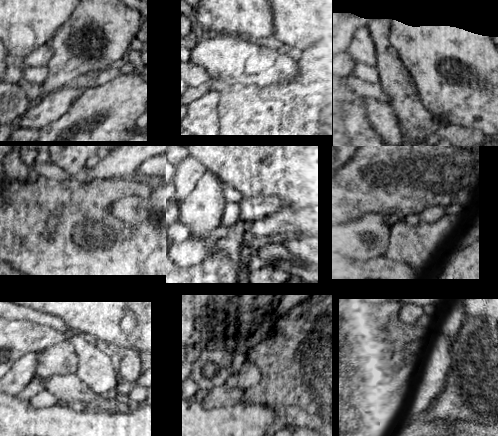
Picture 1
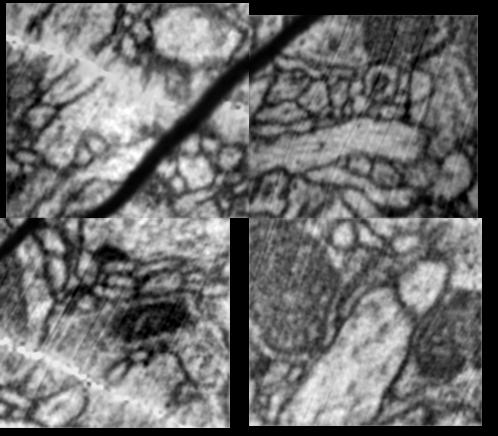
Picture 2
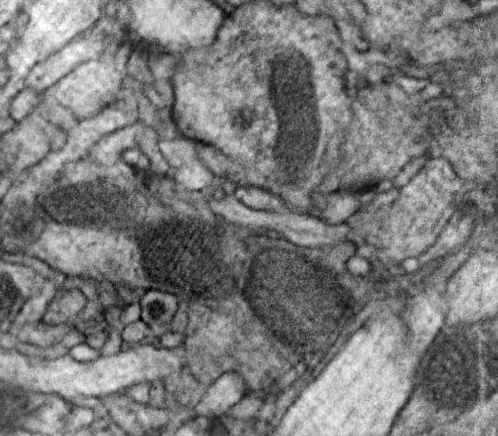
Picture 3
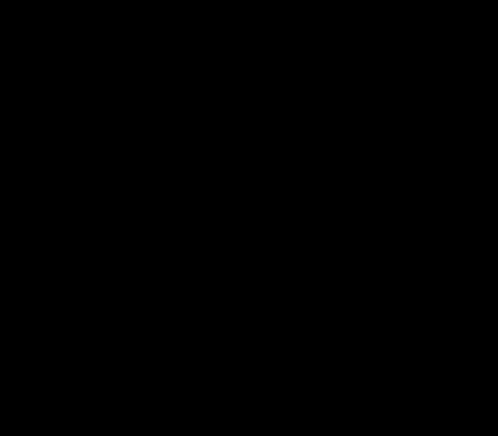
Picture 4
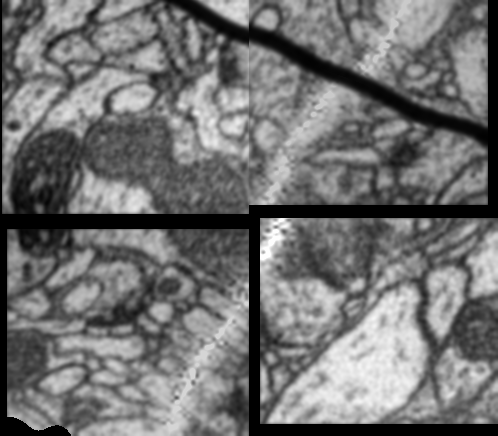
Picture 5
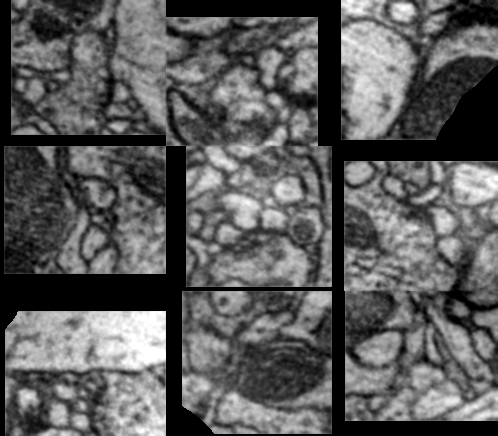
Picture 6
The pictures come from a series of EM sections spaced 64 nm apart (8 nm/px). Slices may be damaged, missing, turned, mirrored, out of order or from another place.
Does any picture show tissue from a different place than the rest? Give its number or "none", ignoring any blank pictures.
none

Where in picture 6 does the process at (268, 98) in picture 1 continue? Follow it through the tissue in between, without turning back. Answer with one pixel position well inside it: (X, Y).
(356, 248)

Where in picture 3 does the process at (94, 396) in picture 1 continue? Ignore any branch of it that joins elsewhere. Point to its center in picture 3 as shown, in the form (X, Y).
(40, 335)

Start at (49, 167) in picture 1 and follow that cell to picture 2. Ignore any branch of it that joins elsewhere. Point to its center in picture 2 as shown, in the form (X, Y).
(24, 157)

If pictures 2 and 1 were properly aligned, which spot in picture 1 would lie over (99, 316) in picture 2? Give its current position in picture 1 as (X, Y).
(415, 156)

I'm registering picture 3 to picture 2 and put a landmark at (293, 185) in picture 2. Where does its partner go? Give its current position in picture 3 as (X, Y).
(68, 410)

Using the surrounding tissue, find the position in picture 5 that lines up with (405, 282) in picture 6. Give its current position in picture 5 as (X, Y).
(293, 29)

